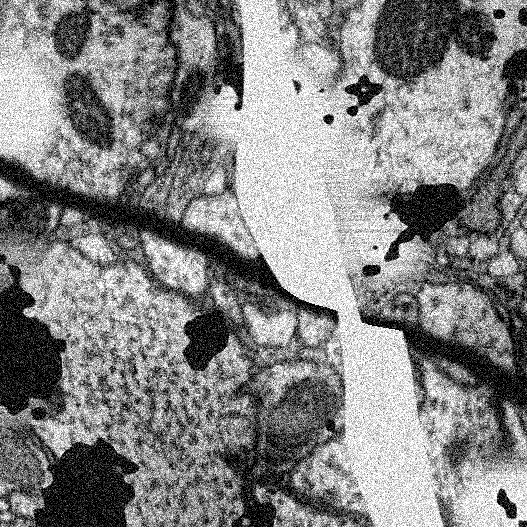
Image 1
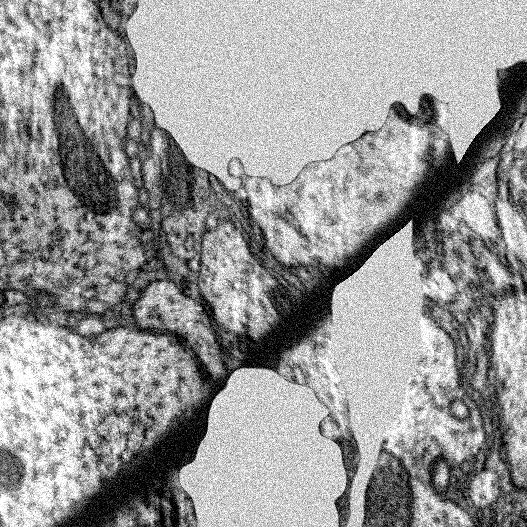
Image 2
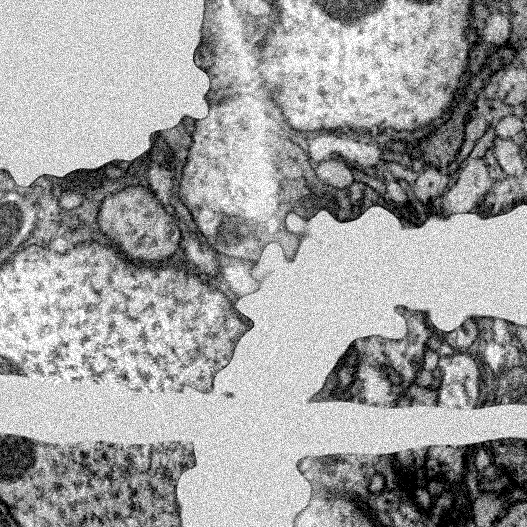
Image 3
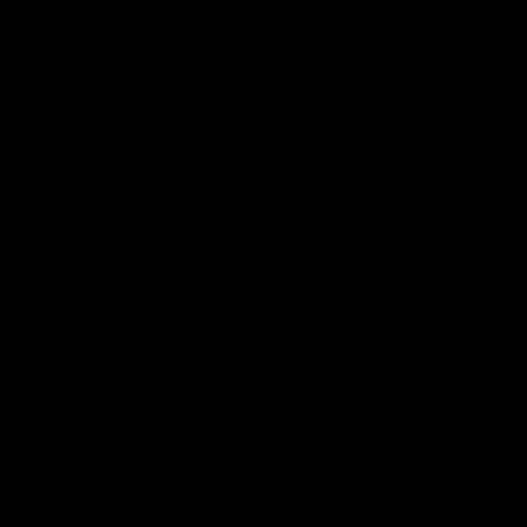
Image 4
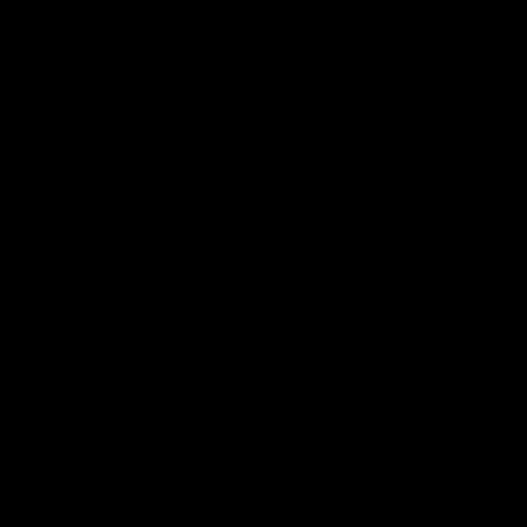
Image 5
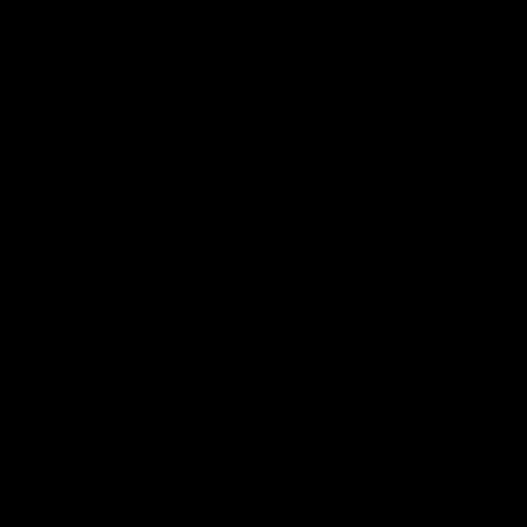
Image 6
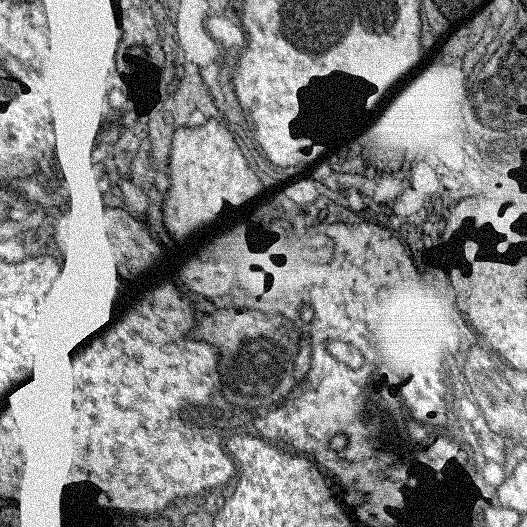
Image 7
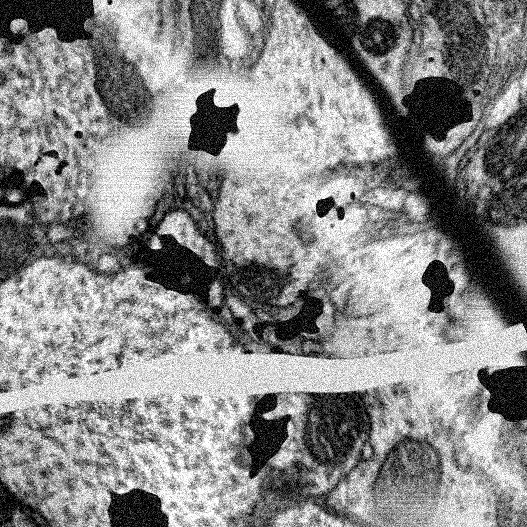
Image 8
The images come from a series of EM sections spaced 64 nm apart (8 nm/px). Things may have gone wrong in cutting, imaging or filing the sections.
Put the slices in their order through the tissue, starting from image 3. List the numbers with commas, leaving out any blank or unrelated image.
3, 7, 1, 8, 2

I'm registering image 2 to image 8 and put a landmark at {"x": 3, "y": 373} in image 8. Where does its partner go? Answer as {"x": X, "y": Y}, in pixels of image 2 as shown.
{"x": 22, "y": 435}

